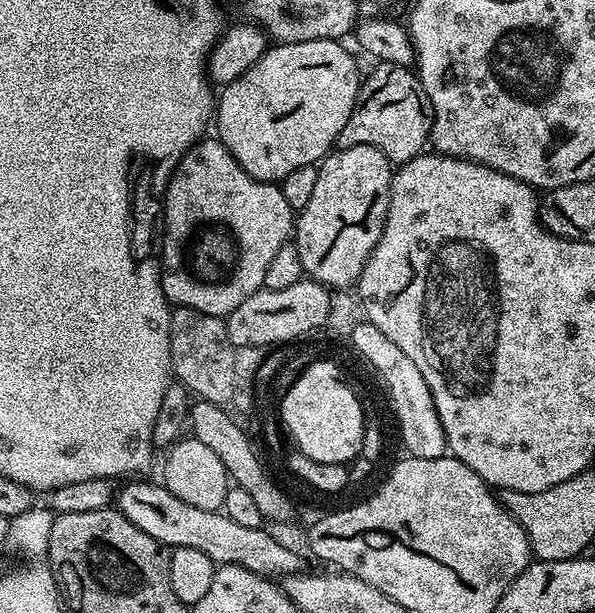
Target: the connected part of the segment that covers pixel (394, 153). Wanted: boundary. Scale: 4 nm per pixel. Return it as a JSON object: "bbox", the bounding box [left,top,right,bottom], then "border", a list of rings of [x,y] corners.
{"bbox":[337,63,434,163],"border":[[[378,63],[375,66],[361,82],[352,115],[338,136],[337,148],[367,145],[384,151],[391,163],[410,161],[427,148],[434,108],[413,68],[392,63]]]}

